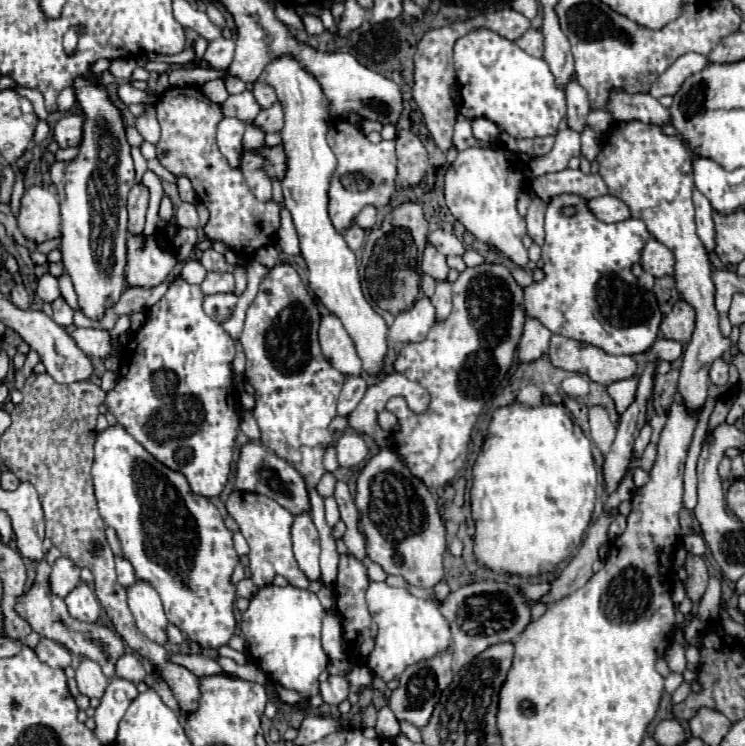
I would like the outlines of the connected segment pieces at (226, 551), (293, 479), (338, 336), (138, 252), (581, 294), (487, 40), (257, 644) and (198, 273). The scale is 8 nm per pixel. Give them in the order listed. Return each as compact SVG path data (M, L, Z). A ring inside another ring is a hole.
M120 425L98 433L94 451L96 457L92 467L92 481L98 511L104 523L116 531L124 557L132 563L136 577L140 581L148 581L148 585L158 591L168 621L176 625L190 641L196 641L202 649L220 649L232 639L236 629L236 585L232 583L232 571L240 559L232 547L232 531L226 529L220 511L206 497L192 493L182 473L172 471L156 461Z
M246 443L242 447L240 461L238 461L238 467L236 467L236 489L246 491L246 493L266 495L266 497L278 501L292 515L310 511L308 487L306 487L304 477L292 465L288 465L284 459L280 459L276 453L268 451L260 443Z
M322 317L318 333L322 353L334 369L338 369L342 375L362 375L362 361L356 355L356 347L338 317Z
M142 235L128 237L128 285L156 287L168 279L176 265L176 255L160 247L156 237L142 241Z
M558 195L548 203L546 209L546 243L542 245L544 261L544 281L532 283L524 289L524 307L530 317L540 319L544 327L552 333L560 333L570 339L592 343L602 347L612 355L638 355L646 353L652 343L658 339L662 313L658 309L656 297L652 291L644 289L638 279L632 275L632 265L640 261L642 247L650 239L650 233L640 219L626 219L620 223L602 223L586 207L586 199L576 195ZM574 207L574 217L564 217L562 209Z
M474 29L454 45L454 69L460 87L460 113L464 117L486 117L510 137L556 135L558 123L566 117L564 91L554 85L544 59L524 53L516 41L500 37L490 29Z
M266 585L252 597L250 607L242 613L240 627L252 659L272 681L296 689L304 697L312 697L318 695L318 677L328 665L328 655L320 645L320 625L324 615L326 609L314 593L292 585Z
M190 259L190 261L186 261L186 265L182 267L182 279L188 281L188 283L200 285L200 283L204 281L204 277L206 277L206 269L200 265L200 261Z

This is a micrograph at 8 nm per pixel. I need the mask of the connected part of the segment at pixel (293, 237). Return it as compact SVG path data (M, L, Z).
M284 205L280 207L280 229L278 229L278 239L276 239L274 247L286 255L298 255L300 253L298 235L296 235L296 229L292 225L292 217Z

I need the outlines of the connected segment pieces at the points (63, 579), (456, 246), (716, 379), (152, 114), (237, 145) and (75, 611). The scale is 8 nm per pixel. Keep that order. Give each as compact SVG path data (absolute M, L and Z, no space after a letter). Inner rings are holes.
M60 557L50 571L50 591L64 599L76 585L80 583L80 567L76 567L70 559Z
M444 229L432 231L432 233L428 235L428 243L436 245L436 249L438 249L440 253L444 253L444 255L462 255L462 253L464 253L462 241L460 241L456 235L452 235L452 233L444 231Z
M718 359L712 363L712 369L710 369L710 381L714 385L726 385L728 383L728 365Z
M146 103L146 105L148 105L148 109L152 109L152 111L148 111L148 113L142 115L142 117L138 117L135 121L135 127L145 141L156 144L160 139L161 131L157 119L156 104Z
M224 117L218 125L218 147L222 155L228 159L230 167L240 167L242 157L242 135L244 135L244 123L232 117Z
M80 583L66 597L66 605L68 605L68 611L74 619L84 621L84 623L96 623L98 613L100 613L100 601L96 599L94 591L86 583Z

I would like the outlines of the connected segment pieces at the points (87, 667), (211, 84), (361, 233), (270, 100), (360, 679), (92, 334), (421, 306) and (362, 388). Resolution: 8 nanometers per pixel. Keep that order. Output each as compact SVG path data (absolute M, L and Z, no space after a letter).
M84 659L76 669L76 681L78 681L80 693L88 697L98 697L98 699L104 695L108 687L108 677L104 677L100 665L96 665L96 661L90 661L90 659Z
M212 79L202 85L202 93L214 101L214 103L224 103L228 99L228 91L224 87L224 79Z
M352 225L344 231L344 239L352 251L358 251L364 245L364 237L366 237L366 231L360 229L358 225Z
M256 83L252 93L254 93L254 99L258 101L258 105L260 105L262 109L268 109L270 105L274 105L274 103L276 103L276 93L274 93L274 89L272 89L272 87L268 87L268 85Z
M356 665L356 667L352 667L352 671L346 675L346 679L348 679L348 683L354 685L354 687L368 687L368 685L372 683L374 675L372 675L372 671L370 671L366 665Z
M74 329L70 331L70 337L76 341L76 345L90 357L108 357L118 355L120 351L110 345L110 335L102 329Z
M428 297L418 299L412 309L400 313L390 327L390 339L394 343L418 343L424 341L434 325L434 307Z
M346 377L342 393L338 397L338 415L350 415L356 405L360 403L360 399L366 393L366 383L362 377Z

